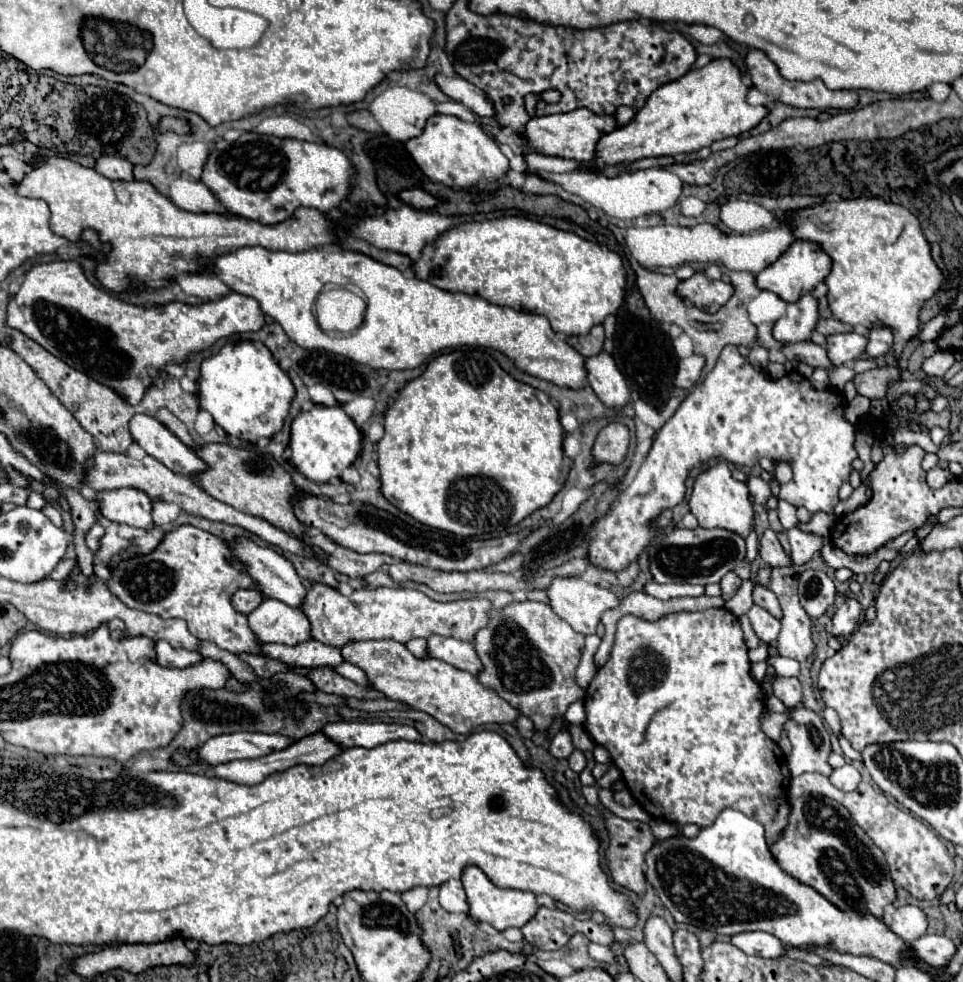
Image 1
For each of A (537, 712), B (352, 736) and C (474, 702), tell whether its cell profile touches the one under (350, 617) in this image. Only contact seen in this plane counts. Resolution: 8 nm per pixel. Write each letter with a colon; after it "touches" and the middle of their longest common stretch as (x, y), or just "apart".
A: touches (483, 627)
B: apart
C: touches (374, 640)

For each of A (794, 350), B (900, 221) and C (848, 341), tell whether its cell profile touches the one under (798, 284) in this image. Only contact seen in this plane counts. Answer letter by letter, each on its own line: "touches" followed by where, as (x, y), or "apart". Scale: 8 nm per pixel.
A: apart
B: touches (823, 250)
C: apart

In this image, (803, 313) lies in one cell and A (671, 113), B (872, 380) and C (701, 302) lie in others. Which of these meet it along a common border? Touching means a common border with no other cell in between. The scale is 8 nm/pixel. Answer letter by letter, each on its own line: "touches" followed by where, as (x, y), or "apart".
A: apart
B: apart
C: apart

